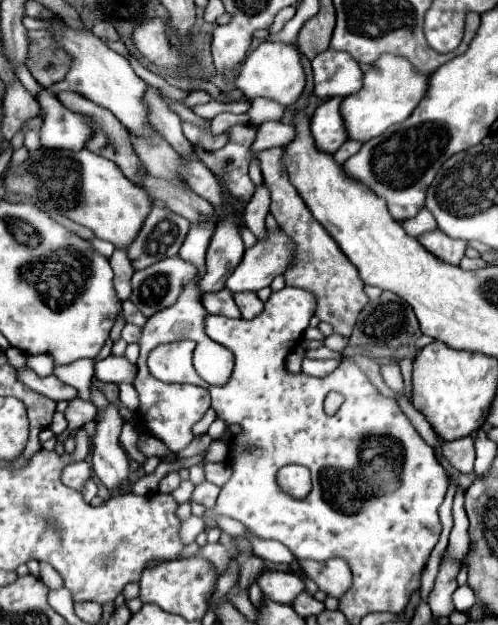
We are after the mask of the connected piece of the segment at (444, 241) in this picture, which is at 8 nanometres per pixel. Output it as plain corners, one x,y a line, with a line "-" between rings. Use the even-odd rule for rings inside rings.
435,229
435,231
427,231
427,233
421,233
417,237
421,241
421,245
431,251
435,257
451,263
451,265
459,265
461,257
465,255
465,247
467,243
465,241
459,241
459,239
451,239
449,235
445,235
443,231

